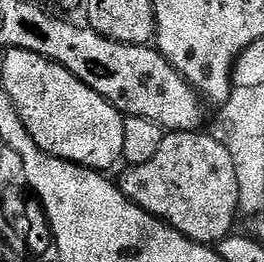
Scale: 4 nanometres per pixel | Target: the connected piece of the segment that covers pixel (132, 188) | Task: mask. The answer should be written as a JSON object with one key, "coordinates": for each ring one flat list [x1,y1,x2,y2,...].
{"coordinates":[[192,130,167,133,160,152,148,164,123,169,120,185,128,200,170,223,176,232,194,242,217,244,235,233,234,221,240,218,240,189,225,141,206,133]]}

